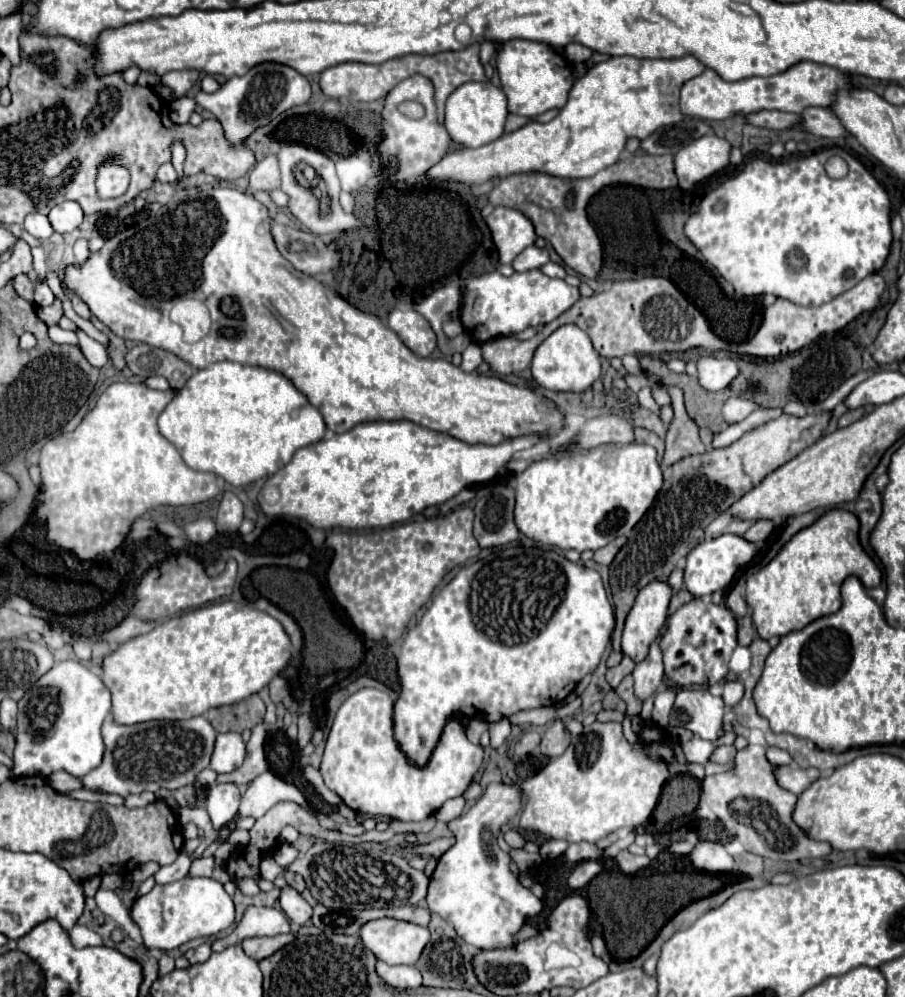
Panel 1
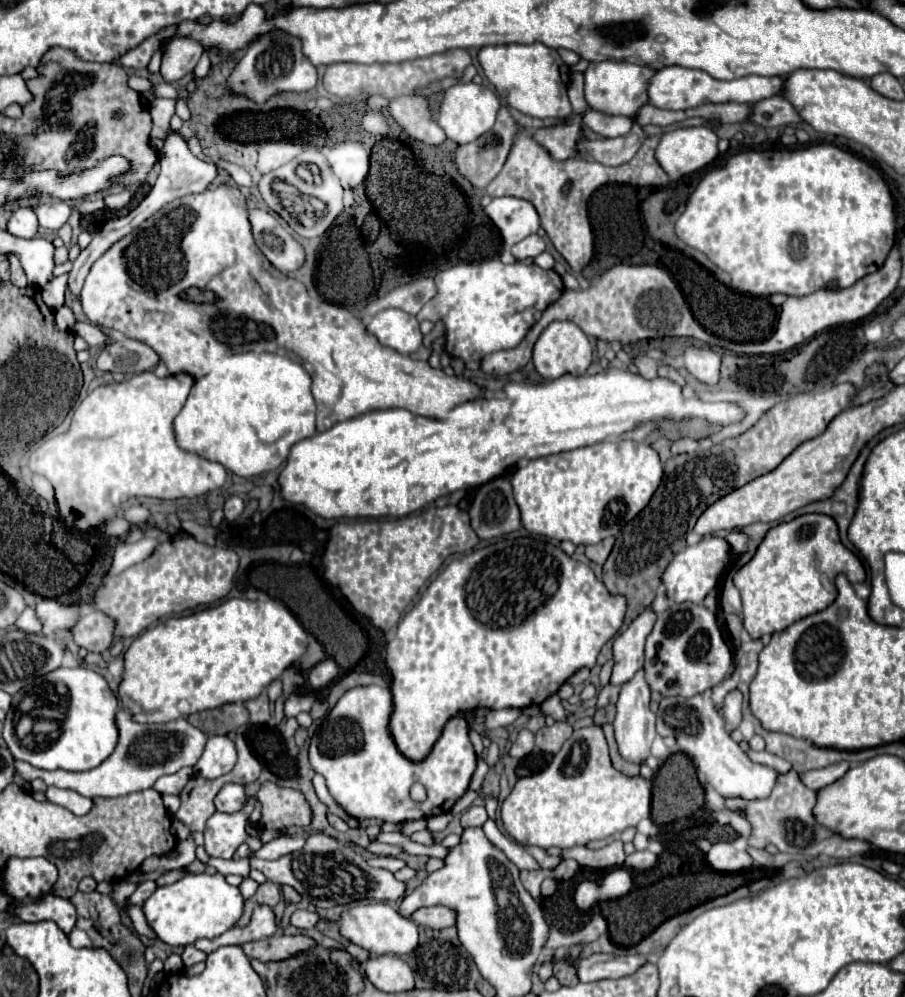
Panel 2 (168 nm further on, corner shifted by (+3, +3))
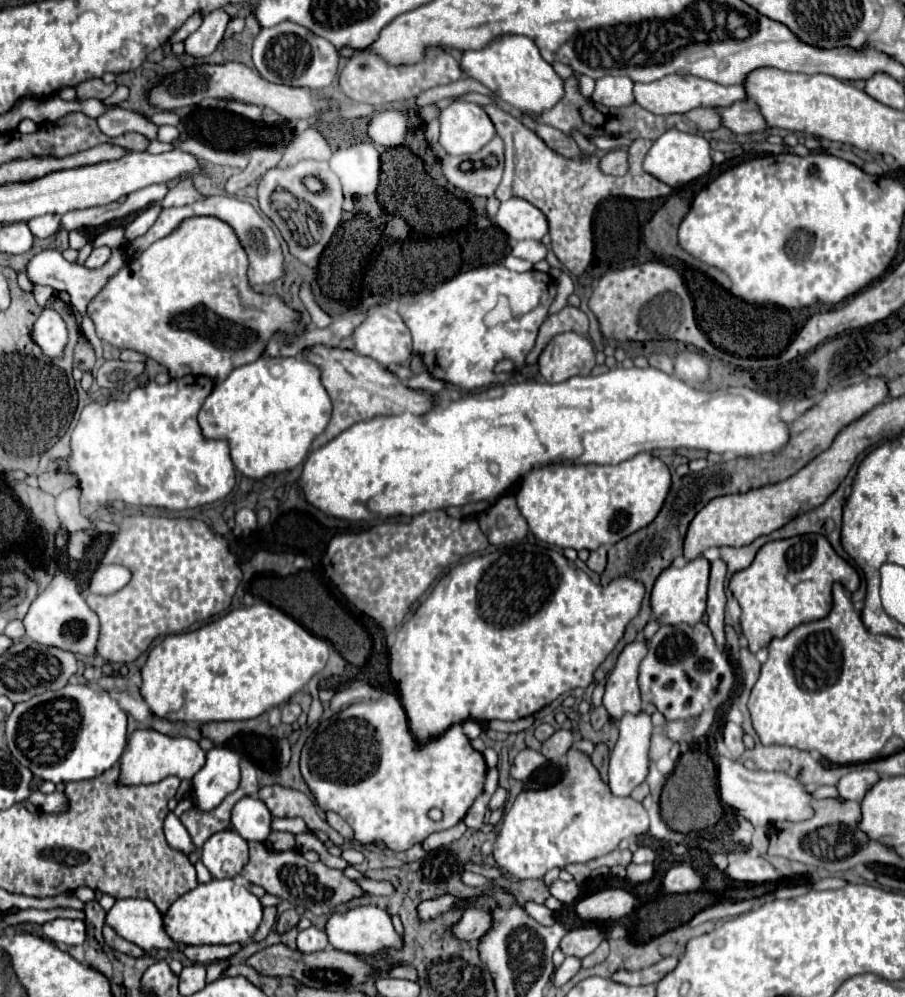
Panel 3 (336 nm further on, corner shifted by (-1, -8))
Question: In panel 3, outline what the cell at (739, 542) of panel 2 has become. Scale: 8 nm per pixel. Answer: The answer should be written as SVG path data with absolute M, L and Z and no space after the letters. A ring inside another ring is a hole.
M716 559L710 567L710 587L708 587L708 627L714 633L716 645L728 655L728 643L724 639L724 613L726 606L725 580L727 566L722 559Z

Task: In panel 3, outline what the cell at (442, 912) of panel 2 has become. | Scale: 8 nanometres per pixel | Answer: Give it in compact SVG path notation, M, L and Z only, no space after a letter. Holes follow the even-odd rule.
M494 907L468 909L464 913L464 917L460 919L460 923L456 923L452 927L454 935L458 939L466 939L466 941L484 937L484 933L488 933L488 929L492 929L492 911L494 911Z

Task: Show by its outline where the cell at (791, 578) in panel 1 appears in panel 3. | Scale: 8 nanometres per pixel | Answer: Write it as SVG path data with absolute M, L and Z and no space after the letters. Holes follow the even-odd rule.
M810 533L810 535L796 535L790 539L766 543L756 553L752 565L748 569L734 573L730 579L730 585L728 585L742 609L740 625L742 625L744 637L748 639L748 649L752 653L756 653L760 647L766 647L774 637L784 637L788 631L792 631L794 627L798 627L802 623L824 619L832 607L830 589L832 589L832 583L836 583L836 581L842 583L850 593L856 591L860 585L860 577L858 577L856 569L850 567L844 559L840 559L834 553L834 549L830 547L830 543L824 535Z

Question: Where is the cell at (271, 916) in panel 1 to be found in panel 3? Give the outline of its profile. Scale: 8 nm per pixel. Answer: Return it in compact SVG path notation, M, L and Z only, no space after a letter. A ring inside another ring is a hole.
M186 945L182 953L194 963L210 963L216 959L228 959L240 949L240 945Z

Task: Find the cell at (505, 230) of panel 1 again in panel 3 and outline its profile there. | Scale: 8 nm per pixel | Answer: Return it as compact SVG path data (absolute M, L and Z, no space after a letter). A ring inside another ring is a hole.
M512 197L504 201L494 221L516 241L520 239L540 241L548 233L546 215L538 207L534 207L532 203L520 197Z

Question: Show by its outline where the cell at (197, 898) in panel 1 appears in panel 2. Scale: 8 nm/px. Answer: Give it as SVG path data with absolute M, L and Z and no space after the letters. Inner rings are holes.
M188 874L170 886L158 886L142 904L148 926L170 946L188 946L200 938L216 938L230 930L242 916L244 898L236 886L230 886L222 874Z

